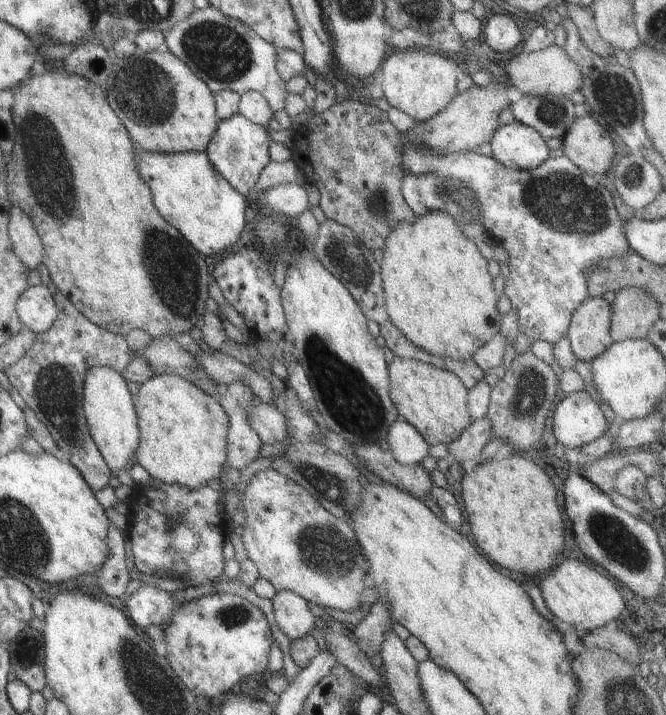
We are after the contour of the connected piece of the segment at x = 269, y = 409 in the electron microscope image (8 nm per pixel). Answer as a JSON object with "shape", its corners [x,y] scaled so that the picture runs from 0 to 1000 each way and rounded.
{"shape":[[[375,565],[369,576],[375,599],[390,610],[395,621],[422,622],[432,610],[429,585],[407,565]]]}

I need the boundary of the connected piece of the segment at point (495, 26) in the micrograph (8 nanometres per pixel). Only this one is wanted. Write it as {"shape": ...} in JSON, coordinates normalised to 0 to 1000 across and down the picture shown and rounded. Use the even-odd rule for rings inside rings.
{"shape":[[[763,20],[733,22],[728,32],[727,56],[742,73],[763,73],[767,77],[785,57],[782,38]]]}

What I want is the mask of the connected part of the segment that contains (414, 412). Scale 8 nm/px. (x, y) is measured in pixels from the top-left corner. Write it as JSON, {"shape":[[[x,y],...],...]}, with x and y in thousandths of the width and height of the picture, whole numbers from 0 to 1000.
{"shape":[[[593,499],[583,509],[583,529],[584,554],[598,582],[622,596],[646,624],[676,621],[712,590],[703,573],[704,544],[674,517],[629,503]]]}

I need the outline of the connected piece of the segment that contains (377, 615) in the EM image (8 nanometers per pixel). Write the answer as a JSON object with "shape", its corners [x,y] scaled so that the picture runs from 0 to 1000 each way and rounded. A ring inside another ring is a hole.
{"shape":[[[566,839],[557,848],[556,856],[541,867],[541,873],[526,877],[527,891],[538,901],[538,906],[550,915],[550,920],[557,922],[577,898],[577,887],[589,884],[593,871],[586,864],[583,850]]]}

